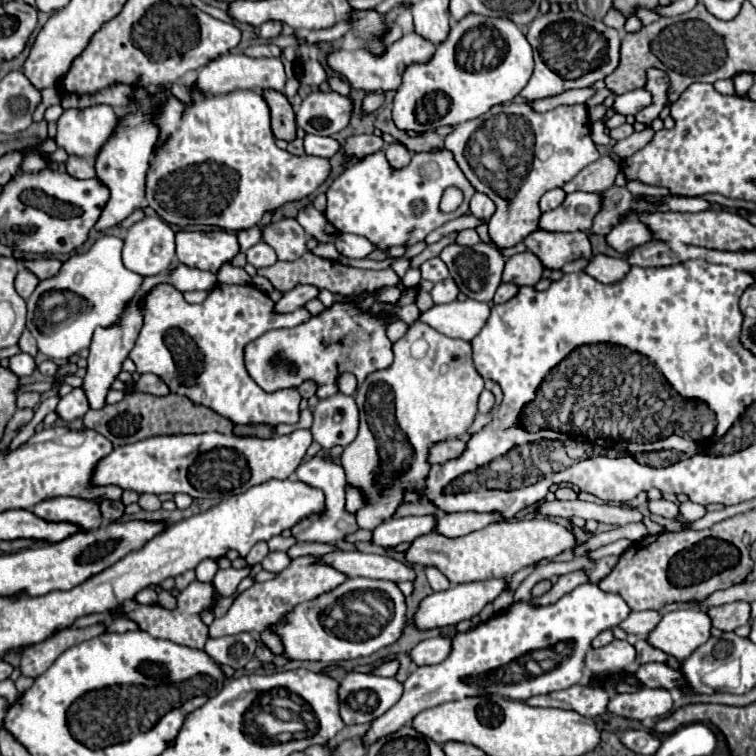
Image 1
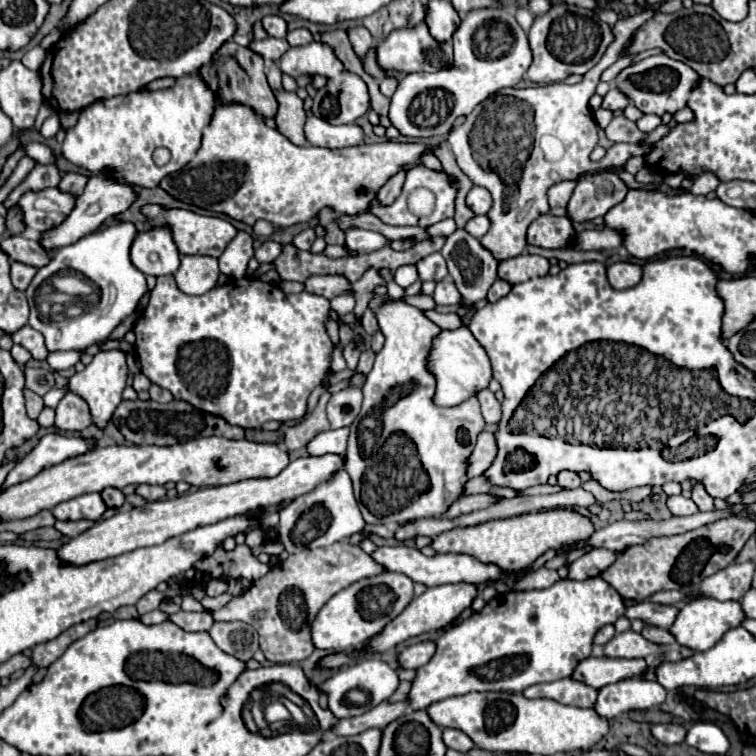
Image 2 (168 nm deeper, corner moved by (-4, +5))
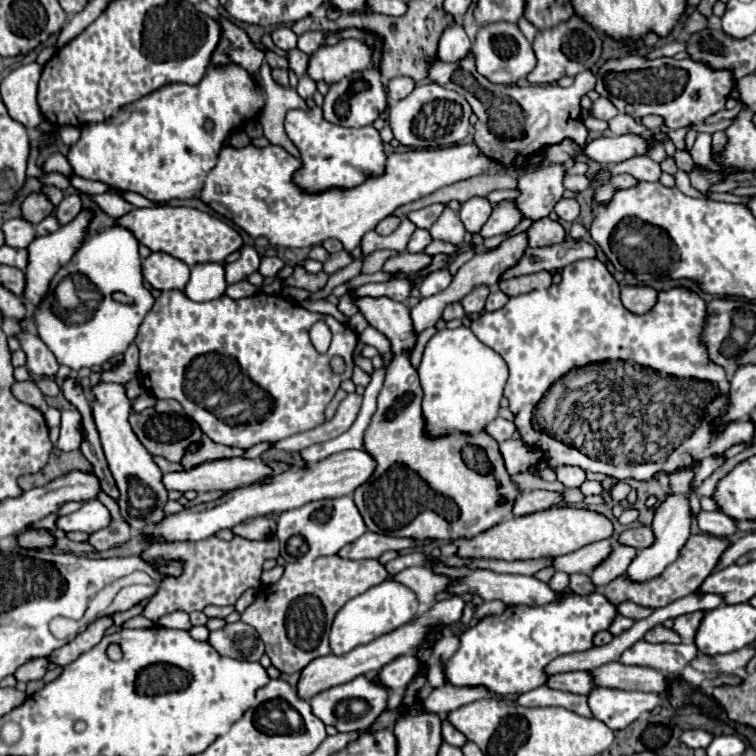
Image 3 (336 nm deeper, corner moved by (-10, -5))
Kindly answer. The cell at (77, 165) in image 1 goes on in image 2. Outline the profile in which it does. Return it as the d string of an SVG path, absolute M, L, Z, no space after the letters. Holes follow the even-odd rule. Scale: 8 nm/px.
M64 174L64 178L60 180L58 188L68 192L68 194L76 194L78 196L84 190L86 182L88 182L88 178L82 176L82 174Z

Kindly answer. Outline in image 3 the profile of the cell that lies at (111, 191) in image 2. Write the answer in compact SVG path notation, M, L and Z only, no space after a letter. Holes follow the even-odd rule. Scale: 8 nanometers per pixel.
M82 210L70 224L60 226L60 228L58 228L56 232L52 232L52 234L36 236L36 238L30 242L30 246L28 246L30 264L28 264L28 268L26 268L26 280L28 280L28 282L26 282L26 292L24 292L24 296L26 296L28 300L32 300L34 306L36 306L36 304L42 300L42 296L46 294L46 288L48 288L48 284L50 284L54 272L58 272L58 268L60 268L62 264L66 264L66 262L78 252L78 248L82 246L82 242L86 240L86 236L88 236L88 226L90 226L92 218L94 218L92 210Z

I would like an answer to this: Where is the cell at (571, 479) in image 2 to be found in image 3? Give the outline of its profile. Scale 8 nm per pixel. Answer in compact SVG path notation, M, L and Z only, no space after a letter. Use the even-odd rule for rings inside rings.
M562 466L556 470L558 474L558 482L562 482L568 488L580 488L582 482L586 480L586 472L582 468L570 468L570 466Z

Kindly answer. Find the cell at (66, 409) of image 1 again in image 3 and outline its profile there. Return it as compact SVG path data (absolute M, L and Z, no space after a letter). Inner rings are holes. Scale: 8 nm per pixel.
M62 410L62 424L60 424L60 438L56 448L60 450L76 450L82 442L82 414L78 410Z

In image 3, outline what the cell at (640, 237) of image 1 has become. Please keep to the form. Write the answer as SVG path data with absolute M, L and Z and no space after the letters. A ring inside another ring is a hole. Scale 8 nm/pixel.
M566 240L562 244L552 244L544 248L528 248L524 252L524 258L510 268L502 278L520 276L520 274L534 274L540 270L562 270L566 264L584 260L584 258L596 258L596 248L584 240Z

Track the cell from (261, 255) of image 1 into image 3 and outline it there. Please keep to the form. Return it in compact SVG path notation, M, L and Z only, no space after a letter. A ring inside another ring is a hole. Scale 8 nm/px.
M272 256L272 258L262 258L262 264L260 264L260 274L262 276L276 276L278 270L284 266L284 262L278 258L278 256Z

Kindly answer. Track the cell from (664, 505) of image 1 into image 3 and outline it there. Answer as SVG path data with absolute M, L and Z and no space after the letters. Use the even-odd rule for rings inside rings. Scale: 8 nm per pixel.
M700 510L696 514L696 522L698 522L698 528L706 534L724 536L724 538L730 538L730 536L736 534L734 520L726 514L722 514L722 512L704 512L704 510Z

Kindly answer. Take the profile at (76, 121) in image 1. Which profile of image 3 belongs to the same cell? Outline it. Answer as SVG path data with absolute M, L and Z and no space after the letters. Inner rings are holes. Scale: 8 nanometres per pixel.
M236 64L210 66L196 86L168 84L138 102L126 104L116 114L118 118L86 124L80 140L68 152L68 162L74 174L82 178L142 194L152 202L192 198L214 168L218 148L222 148L228 134L256 120L262 106L258 78L252 78ZM208 118L214 122L210 134L204 130Z

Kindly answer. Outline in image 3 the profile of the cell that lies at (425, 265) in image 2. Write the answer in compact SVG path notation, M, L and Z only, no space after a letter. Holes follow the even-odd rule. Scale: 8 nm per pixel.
M440 268L440 270L430 272L430 274L422 280L420 286L418 286L418 290L420 290L422 296L434 296L434 294L446 290L450 282L452 282L452 274L448 272L448 268Z

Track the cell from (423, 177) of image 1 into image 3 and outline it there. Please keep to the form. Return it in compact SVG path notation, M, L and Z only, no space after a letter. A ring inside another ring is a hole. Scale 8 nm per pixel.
M430 204L426 208L420 208L420 210L414 210L414 212L408 212L408 220L416 226L416 228L424 228L424 230L430 230L430 226L438 220L438 216L444 212L444 204Z

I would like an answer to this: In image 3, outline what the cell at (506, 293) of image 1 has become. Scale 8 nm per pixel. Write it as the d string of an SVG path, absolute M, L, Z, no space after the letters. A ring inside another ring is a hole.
M494 290L490 296L488 296L488 302L486 302L486 312L494 312L494 310L500 310L504 304L508 302L508 296L500 290Z

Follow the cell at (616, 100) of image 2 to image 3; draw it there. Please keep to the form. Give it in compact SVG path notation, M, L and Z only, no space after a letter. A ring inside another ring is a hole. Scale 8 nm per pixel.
M598 98L598 100L594 102L592 116L600 118L600 120L612 120L616 114L618 114L618 110L614 108L614 104L612 104L610 100L606 100L606 98Z

